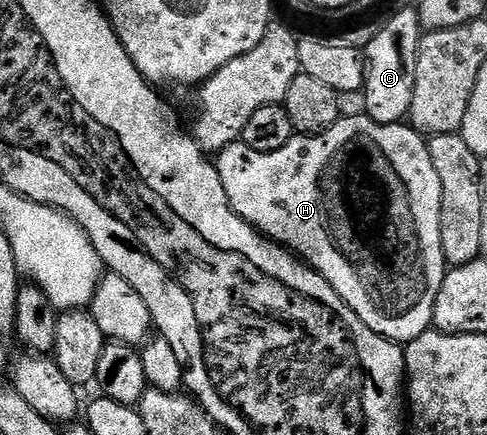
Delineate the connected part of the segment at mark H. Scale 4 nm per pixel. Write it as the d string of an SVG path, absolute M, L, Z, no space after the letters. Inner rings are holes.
M358 112L354 118L342 116L336 124L327 128L322 134L294 136L283 148L275 152L255 152L246 142L232 142L223 148L215 158L219 172L219 180L223 180L223 192L227 192L227 200L234 212L244 222L250 222L264 237L279 246L300 256L308 265L339 292L339 296L379 336L389 338L398 344L408 344L416 340L420 334L426 334L433 324L435 300L439 296L439 288L447 273L447 263L443 256L443 244L439 240L439 212L441 211L441 185L439 175L435 172L435 164L431 160L428 141L408 124L379 124L364 113Z

